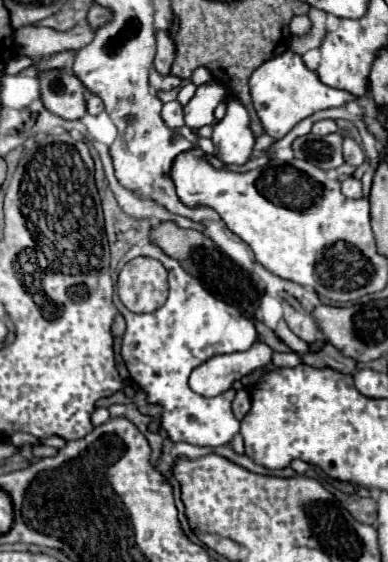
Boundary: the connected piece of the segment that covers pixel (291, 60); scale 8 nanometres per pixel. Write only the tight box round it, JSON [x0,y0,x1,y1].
[251,50,367,138]

